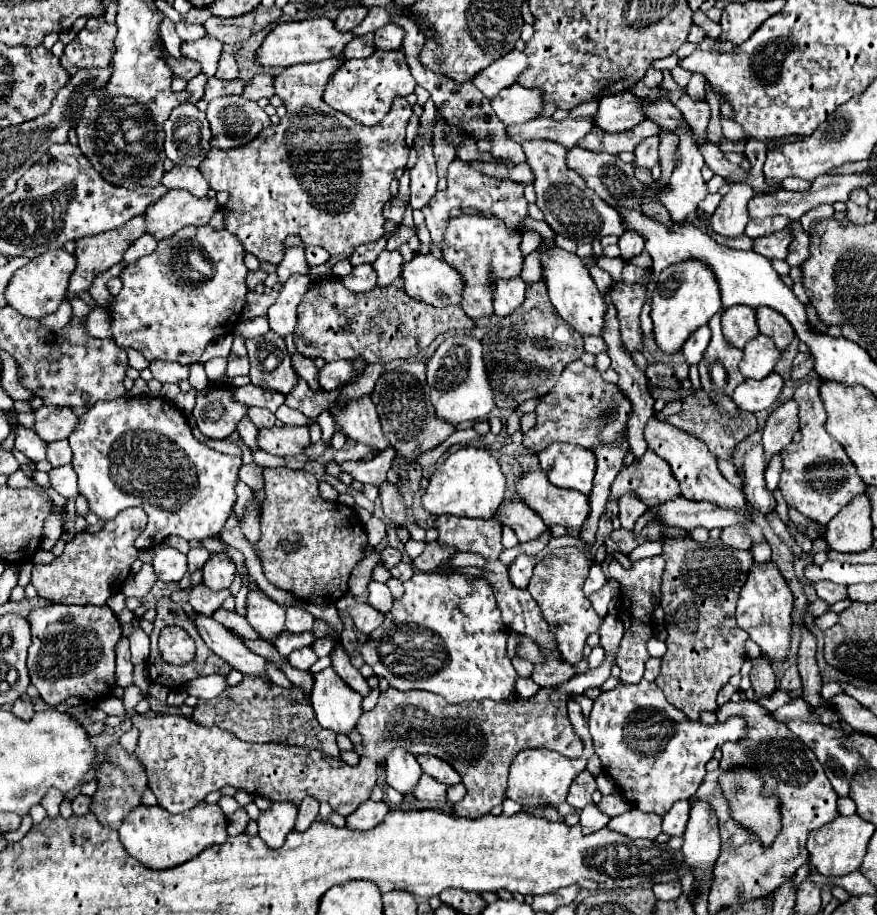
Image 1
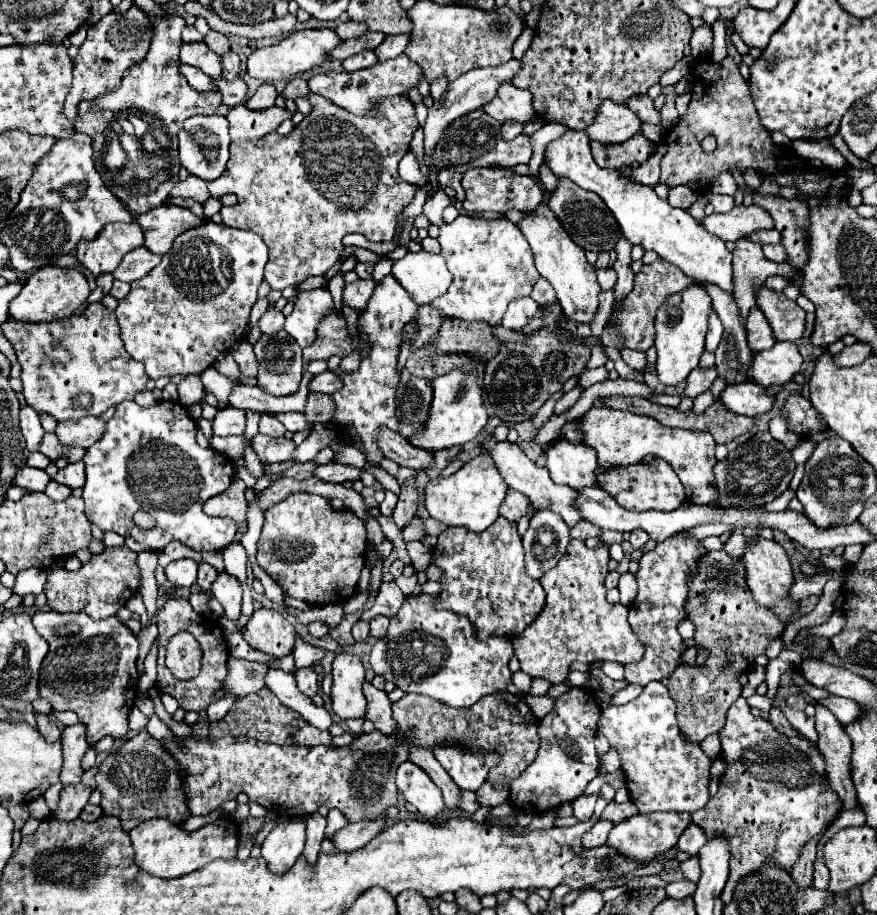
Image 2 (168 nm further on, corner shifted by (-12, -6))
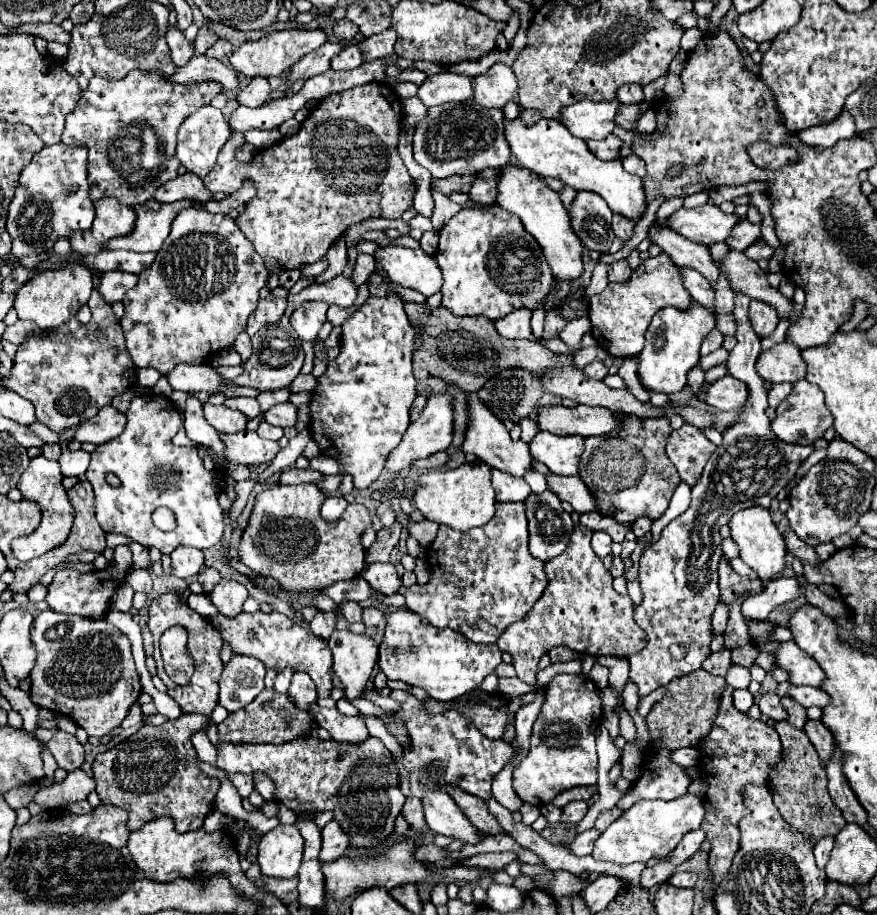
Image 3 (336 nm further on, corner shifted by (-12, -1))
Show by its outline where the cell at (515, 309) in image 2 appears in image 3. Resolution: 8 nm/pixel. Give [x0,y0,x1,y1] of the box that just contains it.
[494,310,532,338]

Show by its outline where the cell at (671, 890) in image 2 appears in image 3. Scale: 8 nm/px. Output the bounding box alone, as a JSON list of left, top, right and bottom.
[668,872,698,888]

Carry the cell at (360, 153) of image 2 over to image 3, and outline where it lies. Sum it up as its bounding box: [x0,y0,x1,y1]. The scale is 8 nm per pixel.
[204,82,416,276]

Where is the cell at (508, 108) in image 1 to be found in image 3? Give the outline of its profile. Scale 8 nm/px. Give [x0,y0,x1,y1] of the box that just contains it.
[474,66,518,108]

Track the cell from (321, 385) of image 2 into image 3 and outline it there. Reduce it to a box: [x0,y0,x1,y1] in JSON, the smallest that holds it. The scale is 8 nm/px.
[292,374,318,392]

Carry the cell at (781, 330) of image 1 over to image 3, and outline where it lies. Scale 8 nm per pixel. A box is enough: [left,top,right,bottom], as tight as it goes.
[722,250,794,320]

